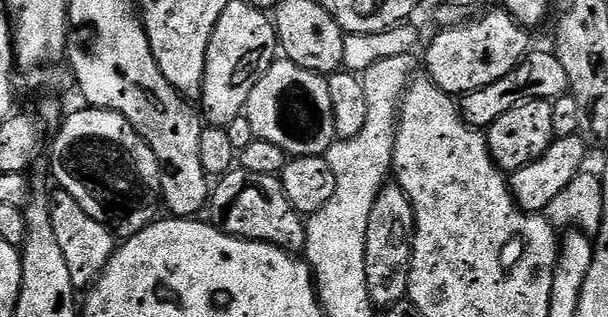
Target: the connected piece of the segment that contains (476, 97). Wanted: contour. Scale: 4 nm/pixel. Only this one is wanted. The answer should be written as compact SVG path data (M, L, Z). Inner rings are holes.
M531 50L512 69L512 73L504 73L500 81L492 81L492 85L484 85L484 89L469 91L467 95L457 100L458 111L463 121L470 127L489 129L508 109L516 105L526 103L529 99L556 100L570 90L568 73L564 73L564 65L560 65L557 55L553 50L546 51Z

